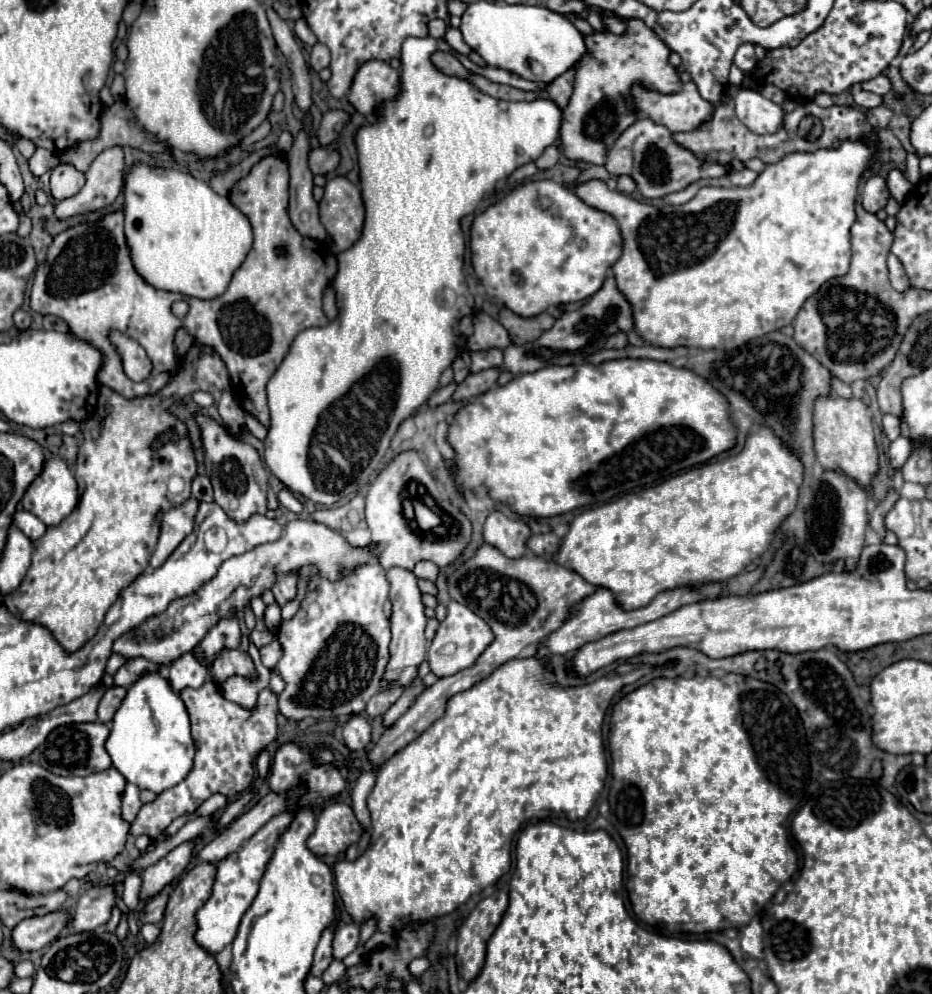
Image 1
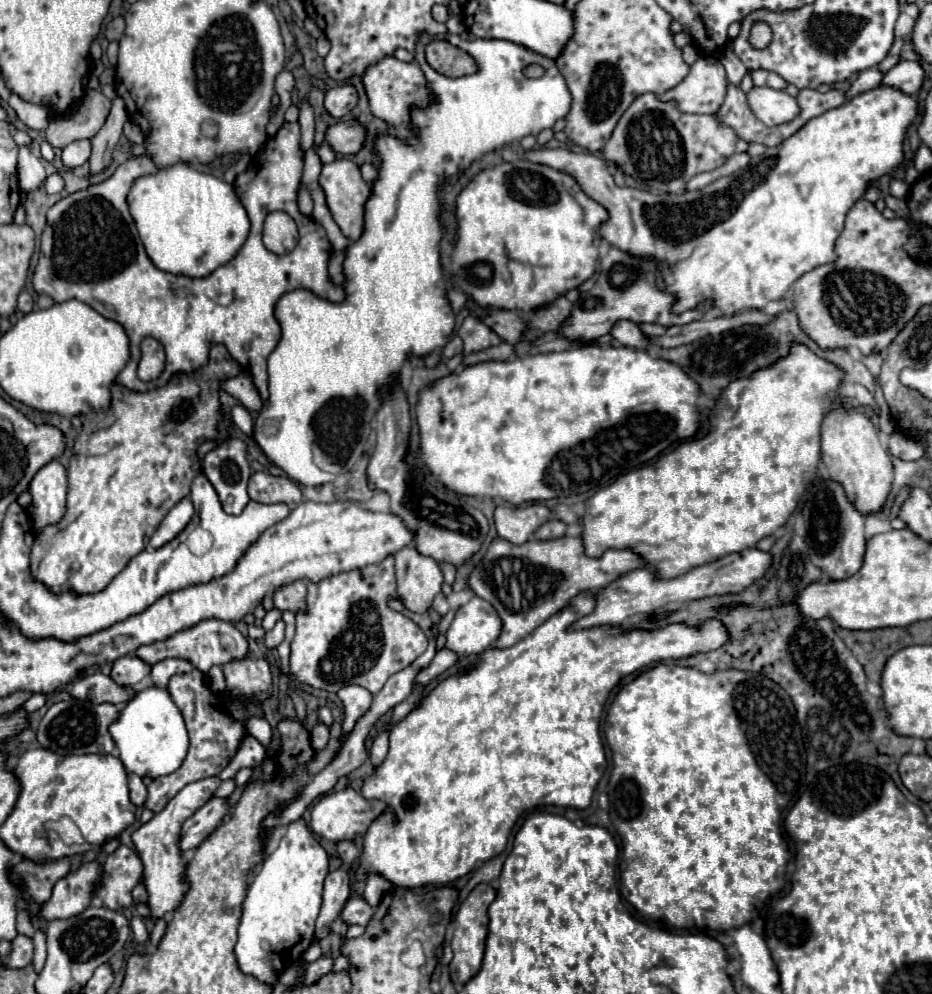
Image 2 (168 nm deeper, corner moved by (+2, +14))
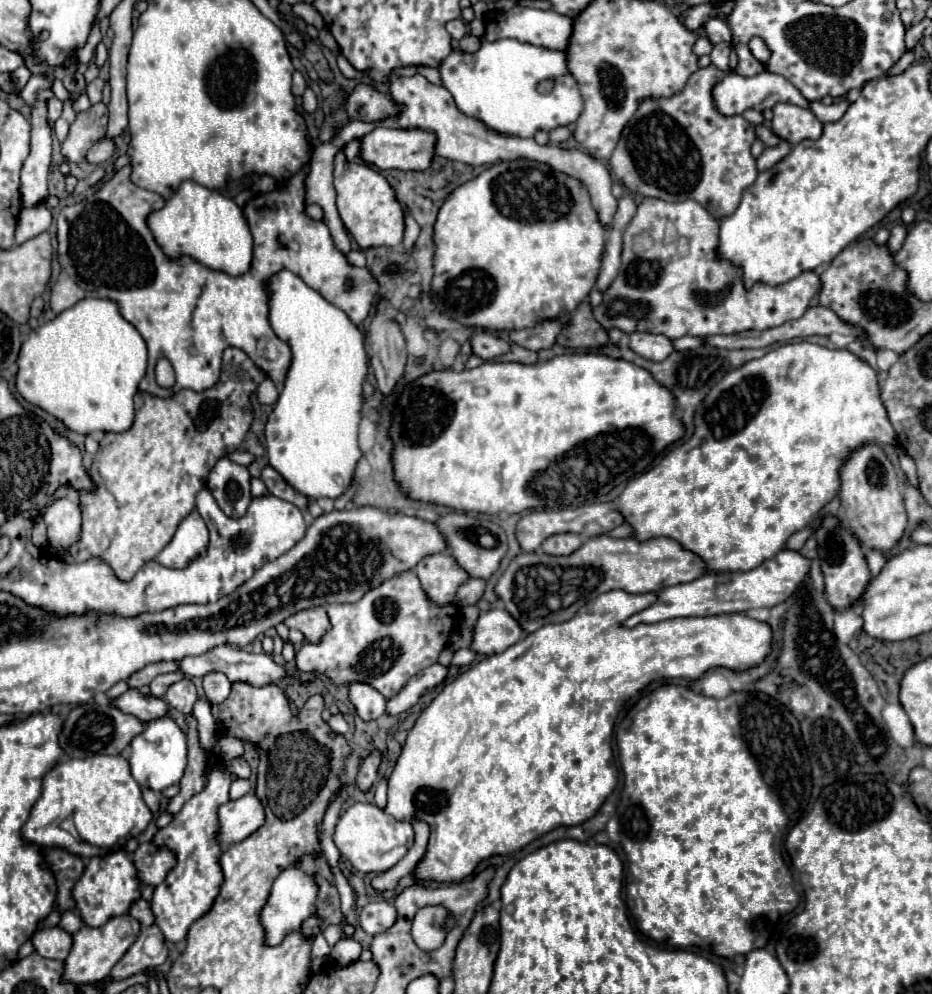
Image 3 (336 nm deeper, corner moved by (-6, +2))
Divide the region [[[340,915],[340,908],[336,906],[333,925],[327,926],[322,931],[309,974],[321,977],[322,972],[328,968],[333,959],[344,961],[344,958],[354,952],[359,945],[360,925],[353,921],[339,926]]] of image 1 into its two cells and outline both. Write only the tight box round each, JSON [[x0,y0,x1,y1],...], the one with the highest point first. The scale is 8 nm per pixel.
[[309,907,340,977],[332,922,360,960]]

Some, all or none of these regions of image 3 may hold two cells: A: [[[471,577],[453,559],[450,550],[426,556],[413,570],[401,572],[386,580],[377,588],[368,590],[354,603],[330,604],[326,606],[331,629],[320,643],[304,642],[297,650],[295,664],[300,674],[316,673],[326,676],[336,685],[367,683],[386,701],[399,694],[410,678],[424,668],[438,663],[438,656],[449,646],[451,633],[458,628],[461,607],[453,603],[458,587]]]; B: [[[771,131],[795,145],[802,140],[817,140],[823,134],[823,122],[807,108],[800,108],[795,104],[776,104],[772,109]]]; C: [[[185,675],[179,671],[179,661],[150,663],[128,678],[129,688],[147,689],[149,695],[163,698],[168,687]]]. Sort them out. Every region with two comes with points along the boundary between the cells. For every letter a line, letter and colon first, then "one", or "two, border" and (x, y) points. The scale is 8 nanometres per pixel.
A: two, border (413, 568), (423, 590), (430, 599), (438, 604), (452, 602)
B: one
C: two, border (179, 671), (157, 675), (148, 684), (147, 689)

